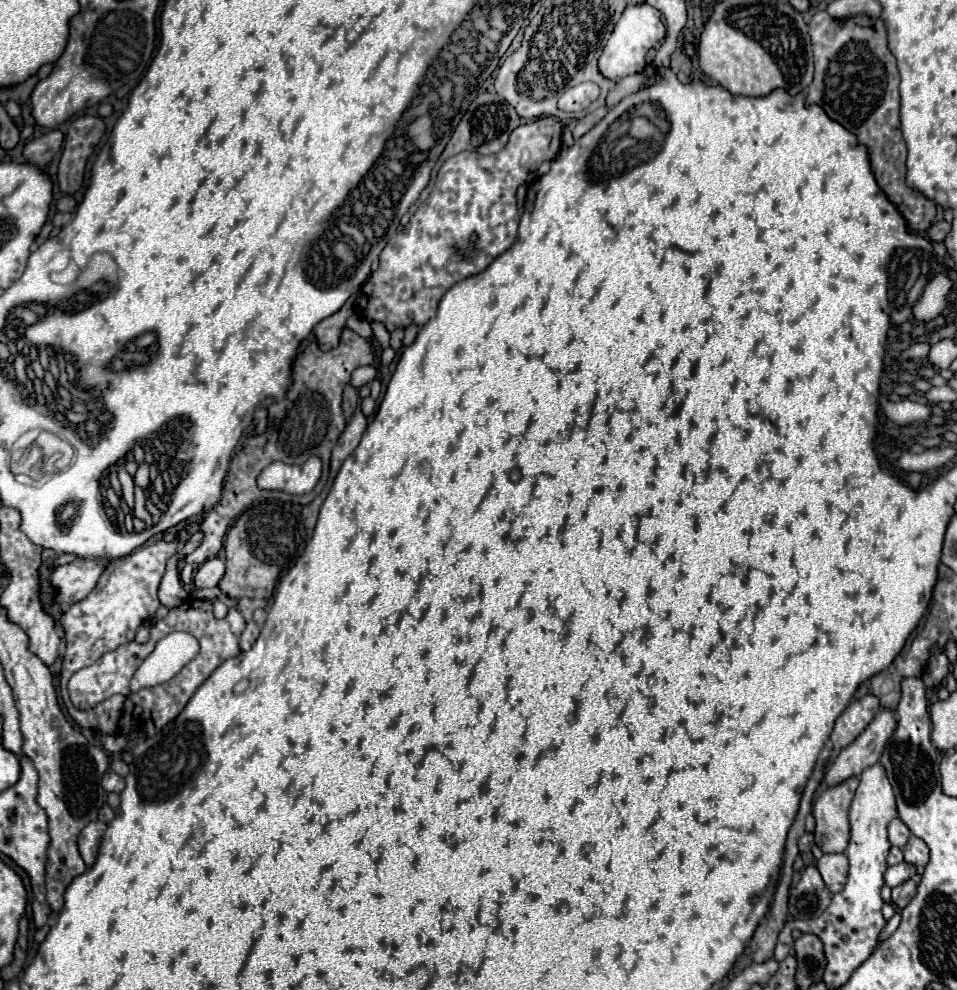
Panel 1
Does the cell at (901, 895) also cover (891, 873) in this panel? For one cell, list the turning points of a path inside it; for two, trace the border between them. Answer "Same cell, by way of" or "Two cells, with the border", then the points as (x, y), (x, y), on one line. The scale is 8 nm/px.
Two cells, with the border (892, 888), (897, 887), (898, 885), (902, 885), (902, 883), (905, 883), (908, 879), (911, 879), (913, 876), (915, 876), (915, 874), (918, 873)

